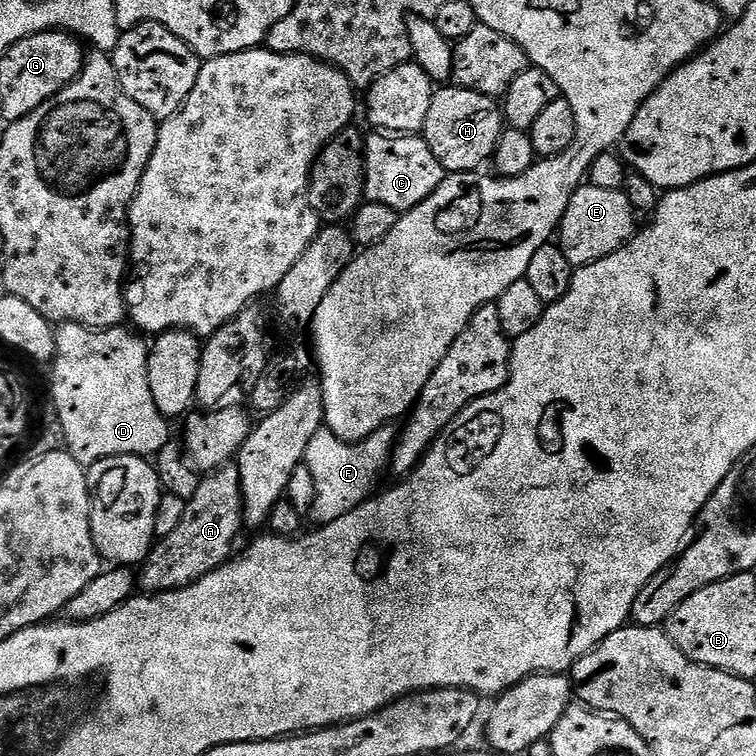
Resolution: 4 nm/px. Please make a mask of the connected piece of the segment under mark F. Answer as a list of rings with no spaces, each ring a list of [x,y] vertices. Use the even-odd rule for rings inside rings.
[[[326,426],[318,429],[306,447],[303,461],[310,470],[310,475],[314,477],[315,497],[310,516],[311,519],[317,520],[315,522],[317,525],[323,526],[350,514],[350,510],[362,506],[377,491],[376,483],[380,480],[380,471],[389,467],[392,450],[398,439],[397,429],[394,429],[395,427],[392,426],[379,428],[374,435],[368,437],[367,440],[360,441],[359,444],[347,444],[345,440],[338,438],[338,434],[334,434]]]

